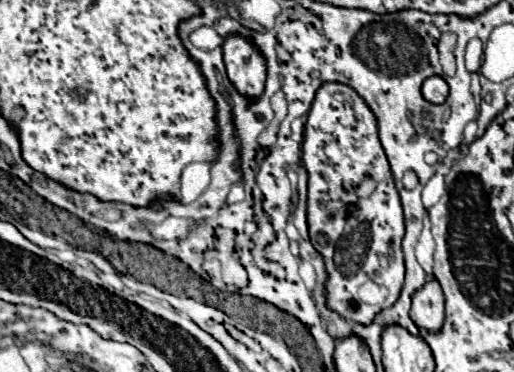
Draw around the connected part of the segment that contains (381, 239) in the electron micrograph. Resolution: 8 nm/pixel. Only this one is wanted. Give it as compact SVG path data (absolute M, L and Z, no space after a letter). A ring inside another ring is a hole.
M324 83L312 103L312 109L304 127L304 143L302 143L302 161L308 171L308 229L310 241L320 251L328 271L326 283L326 303L330 309L340 313L346 319L356 323L370 323L374 315L396 303L402 283L404 283L404 217L400 195L394 185L394 177L386 159L386 153L378 139L378 121L372 109L364 103L364 99L342 83ZM344 91L352 97L354 105L338 103L332 93ZM364 179L374 179L376 189L370 197L358 197L356 189Z

